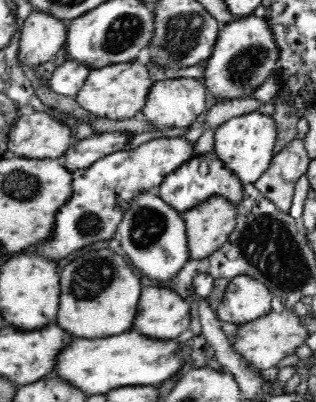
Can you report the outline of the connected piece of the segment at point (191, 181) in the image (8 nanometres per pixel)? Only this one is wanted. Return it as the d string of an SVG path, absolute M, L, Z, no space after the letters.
M209 151L198 156L193 156L189 161L185 161L175 171L165 177L158 186L161 198L171 207L183 213L201 205L211 194L223 194L238 205L244 193L244 183L235 174L235 170L225 164L225 160L219 154Z

